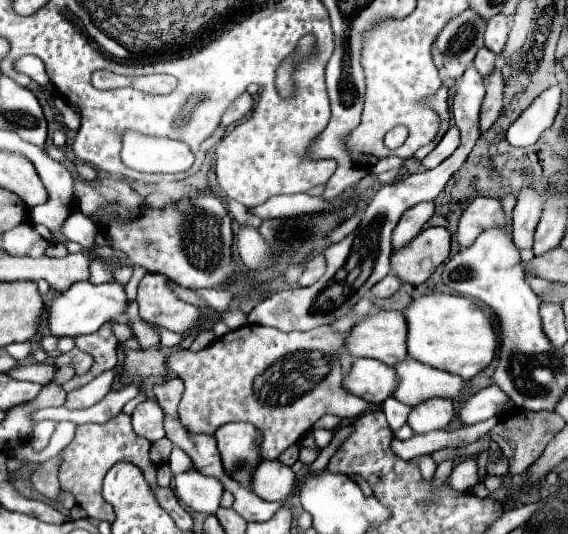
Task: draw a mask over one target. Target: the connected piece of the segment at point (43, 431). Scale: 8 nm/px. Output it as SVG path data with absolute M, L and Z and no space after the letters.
M53 420L37 422L35 428L33 428L33 432L31 432L31 436L29 436L29 446L31 446L35 452L45 450L45 446L49 444L49 438L51 438L55 426L57 426L57 422L53 422Z

